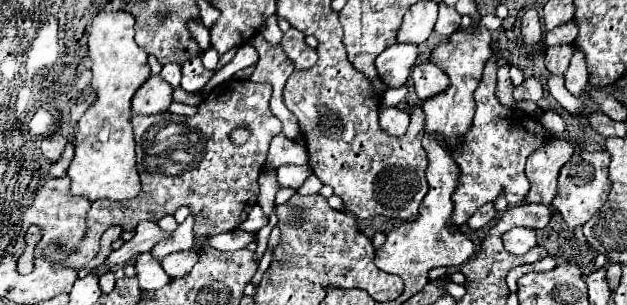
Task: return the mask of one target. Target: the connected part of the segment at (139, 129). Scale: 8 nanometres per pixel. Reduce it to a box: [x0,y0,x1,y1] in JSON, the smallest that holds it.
[57,80,281,268]

